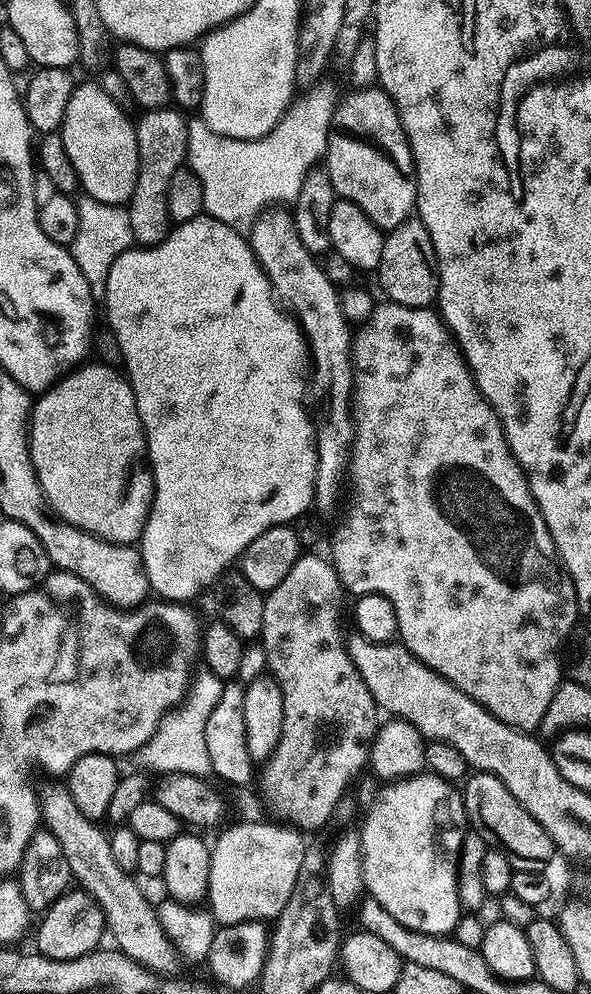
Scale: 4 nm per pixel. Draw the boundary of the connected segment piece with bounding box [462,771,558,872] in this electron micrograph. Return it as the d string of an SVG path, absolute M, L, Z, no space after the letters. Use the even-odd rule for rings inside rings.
M473 771L463 781L462 799L464 814L471 831L482 834L489 848L502 850L506 858L510 858L515 870L534 870L544 872L552 859L557 859L558 853L550 834L542 830L542 826L529 812L506 790L506 786L494 774Z

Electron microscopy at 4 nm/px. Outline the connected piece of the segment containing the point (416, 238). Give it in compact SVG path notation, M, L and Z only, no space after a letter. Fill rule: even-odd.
M409 218L385 235L378 269L380 288L393 304L411 308L432 308L440 291L440 276L436 273L436 251L430 242L430 230L419 218Z

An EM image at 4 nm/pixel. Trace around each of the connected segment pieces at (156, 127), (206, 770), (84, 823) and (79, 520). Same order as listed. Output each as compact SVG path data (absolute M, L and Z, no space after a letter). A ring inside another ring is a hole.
M165 106L154 108L143 113L141 120L135 121L136 137L138 138L138 182L134 182L134 194L127 202L130 214L130 230L132 239L137 245L157 244L168 237L170 221L166 210L166 190L170 190L170 178L179 168L185 167L188 159L188 120L175 107Z
M210 671L202 674L201 677L199 675L195 679L192 698L190 696L189 700L179 707L179 710L167 714L160 723L158 731L134 754L137 767L148 772L160 772L159 774L163 775L186 773L191 776L207 777L211 773L212 767L206 749L204 731L207 719L214 712L218 699L222 696L225 683Z
M66 790L50 793L45 802L43 799L42 824L54 834L54 838L60 840L62 854L66 854L66 862L70 862L73 881L83 891L89 892L104 911L106 932L113 940L111 943L151 972L179 973L176 971L180 968L182 957L166 930L162 930L162 922L158 922L153 901L148 901L147 894L136 885L137 877L114 862L108 841L109 833L103 832L97 821L86 818L86 814L74 806L74 798Z
M81 363L35 397L28 449L52 511L111 544L135 545L152 508L152 470L134 390L119 367Z

